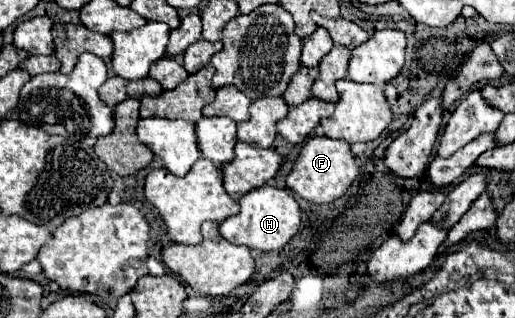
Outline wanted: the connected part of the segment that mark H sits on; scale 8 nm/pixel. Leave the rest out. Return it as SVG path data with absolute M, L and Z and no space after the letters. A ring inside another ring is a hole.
M263 185L251 189L239 199L239 213L219 223L219 233L235 245L245 245L257 251L279 251L297 231L301 223L301 209L297 201L283 189Z

